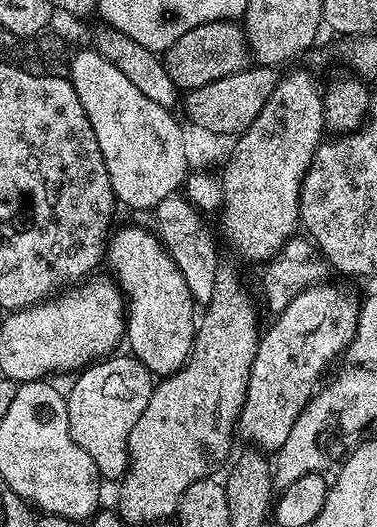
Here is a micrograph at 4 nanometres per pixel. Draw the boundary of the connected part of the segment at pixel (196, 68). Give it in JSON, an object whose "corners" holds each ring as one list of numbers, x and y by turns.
{"corners":[[217,19,196,25,196,29,188,29,184,37,180,37,164,52,168,77,172,77,174,84,183,92,203,87,212,81,220,81,220,77,228,77,237,71,244,71,251,59,243,24,229,19]]}

